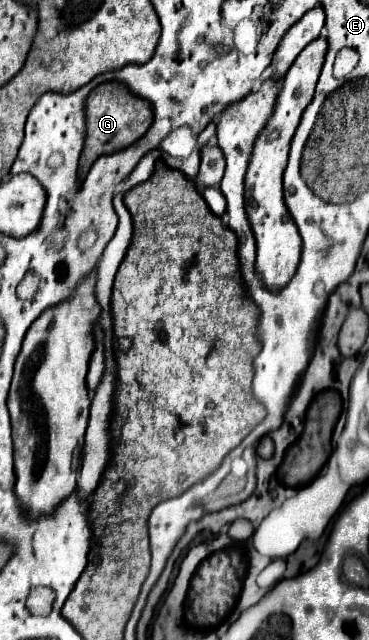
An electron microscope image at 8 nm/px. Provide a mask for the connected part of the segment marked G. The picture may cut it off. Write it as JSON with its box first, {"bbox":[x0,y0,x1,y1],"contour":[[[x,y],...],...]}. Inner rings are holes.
{"bbox":[78,81,154,181],"contour":[[[110,81],[110,83],[98,85],[90,93],[88,103],[86,103],[86,145],[80,159],[78,179],[82,181],[86,177],[88,169],[100,155],[108,155],[112,151],[124,149],[132,145],[134,141],[138,141],[148,131],[152,121],[154,121],[152,105],[146,99],[134,95],[124,83]]]}

